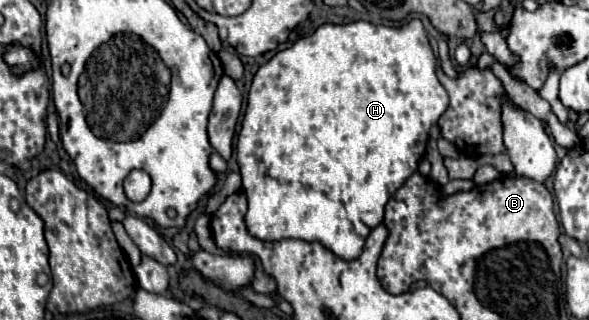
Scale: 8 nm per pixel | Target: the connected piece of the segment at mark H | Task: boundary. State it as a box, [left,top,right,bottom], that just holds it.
[237,21,449,261]

